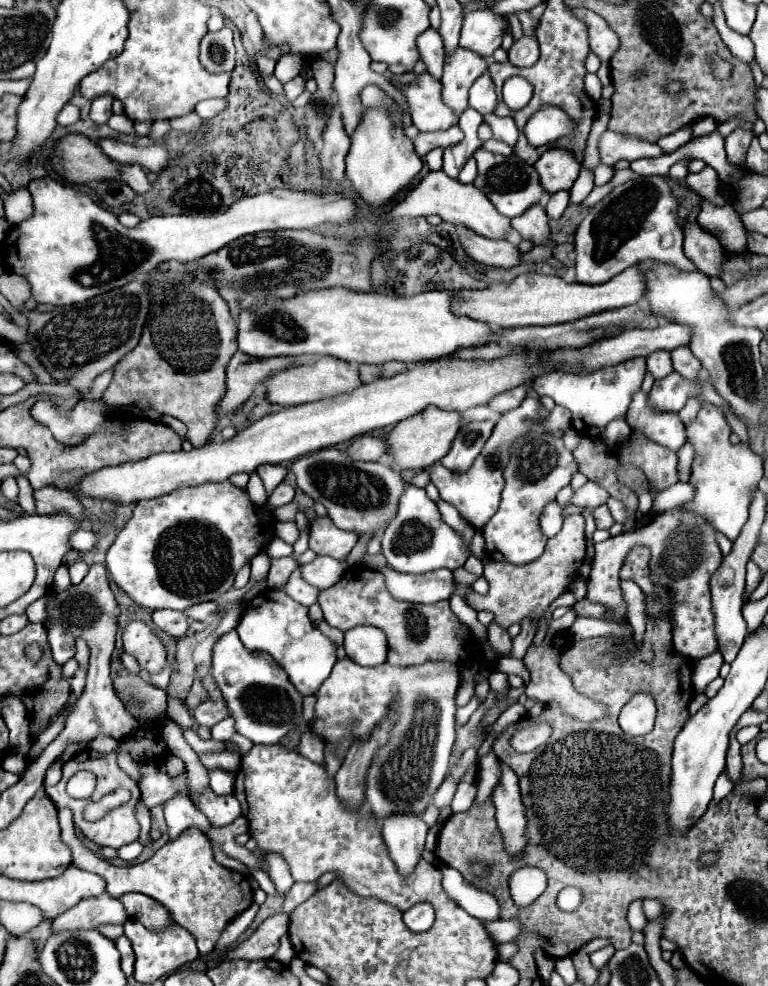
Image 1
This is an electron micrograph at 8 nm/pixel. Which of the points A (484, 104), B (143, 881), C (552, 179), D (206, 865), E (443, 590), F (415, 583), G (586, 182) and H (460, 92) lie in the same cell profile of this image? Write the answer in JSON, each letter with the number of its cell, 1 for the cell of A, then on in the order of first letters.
{"A":1,"B":2,"C":3,"D":2,"E":4,"F":4,"G":5,"H":6}

